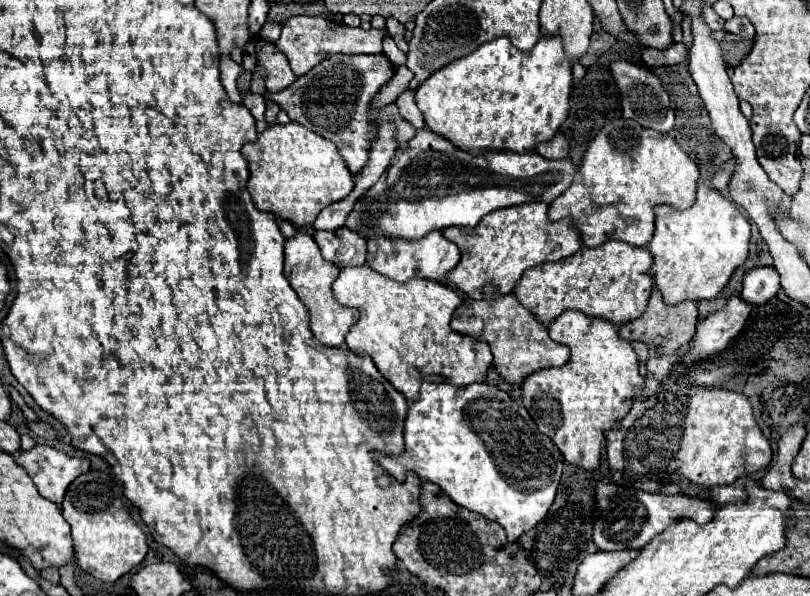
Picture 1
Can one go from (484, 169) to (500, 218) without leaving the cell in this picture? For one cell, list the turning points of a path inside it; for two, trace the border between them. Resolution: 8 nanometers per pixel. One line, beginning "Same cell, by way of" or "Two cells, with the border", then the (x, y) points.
Two cells, with the border (441, 230), (452, 226), (462, 228), (476, 227), (485, 215), (495, 211), (495, 209), (530, 202), (545, 202), (548, 204)

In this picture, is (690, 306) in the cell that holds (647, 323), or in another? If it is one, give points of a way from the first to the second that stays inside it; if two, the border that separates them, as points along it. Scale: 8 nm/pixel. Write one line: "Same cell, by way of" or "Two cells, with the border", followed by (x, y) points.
Same cell, by way of (673, 315)

